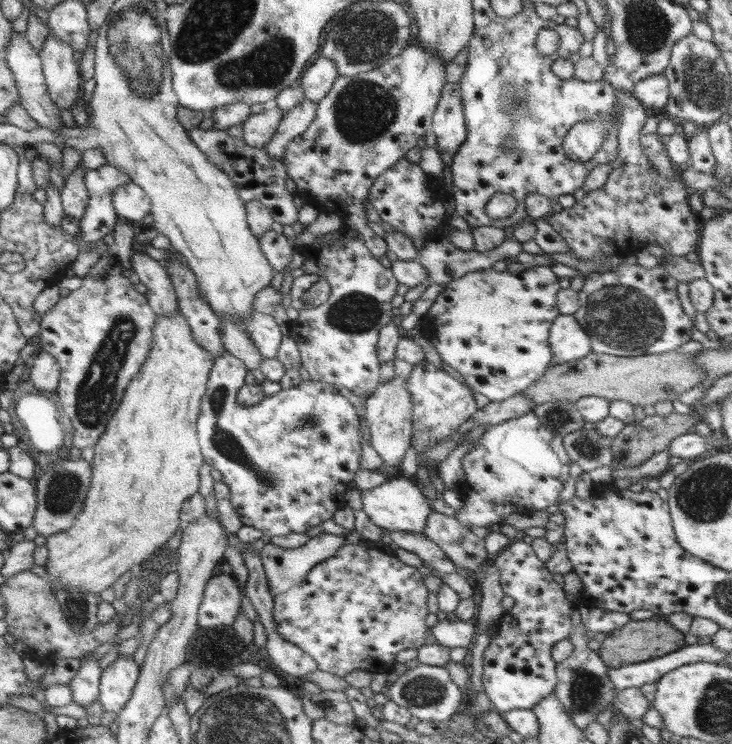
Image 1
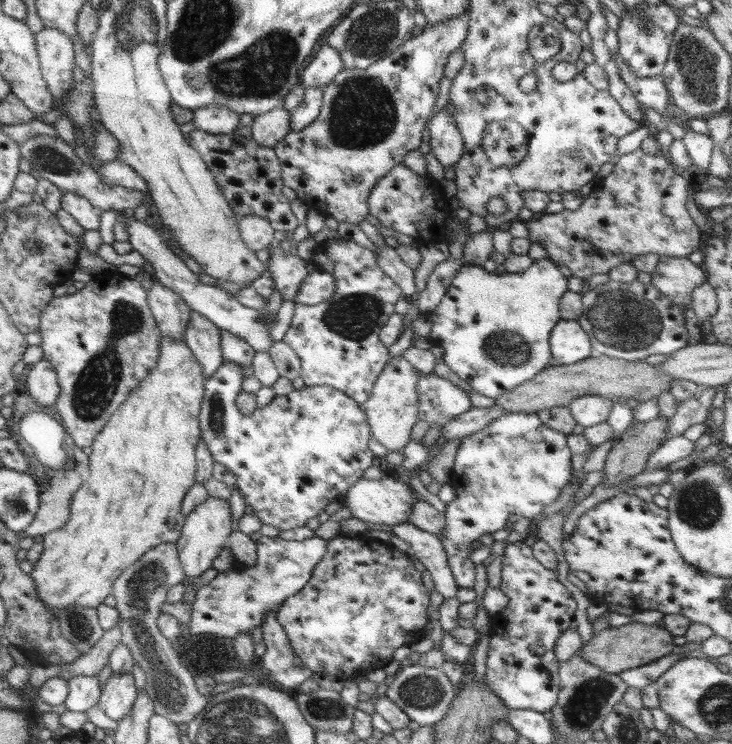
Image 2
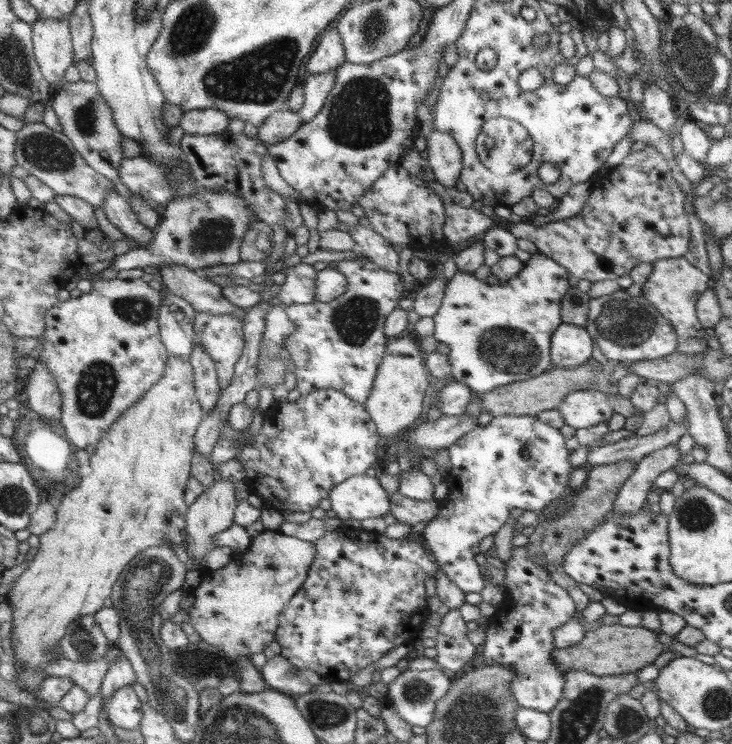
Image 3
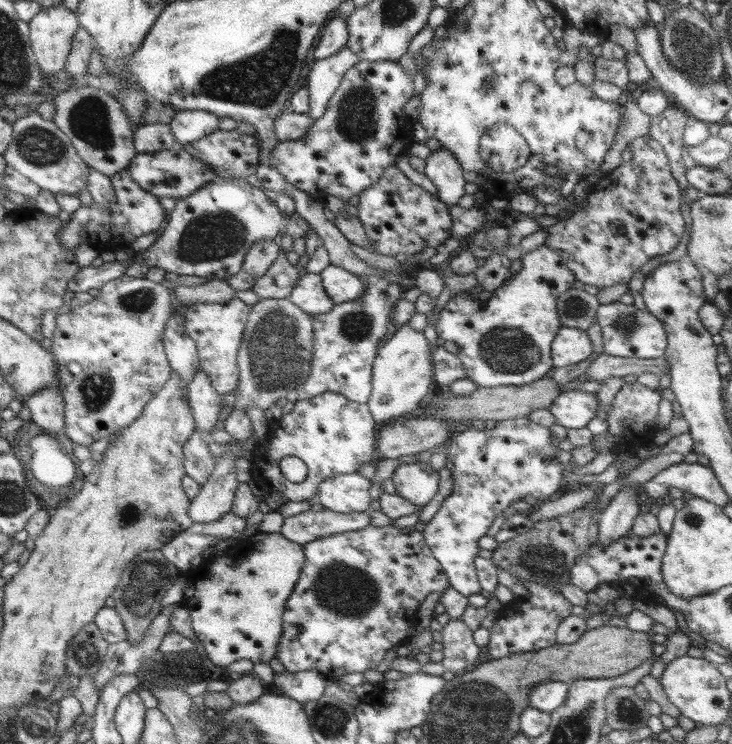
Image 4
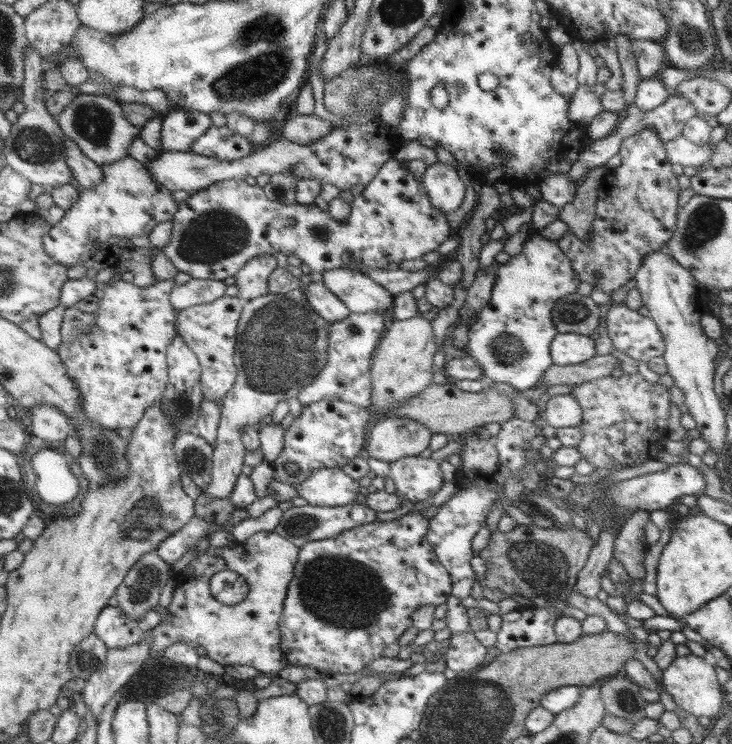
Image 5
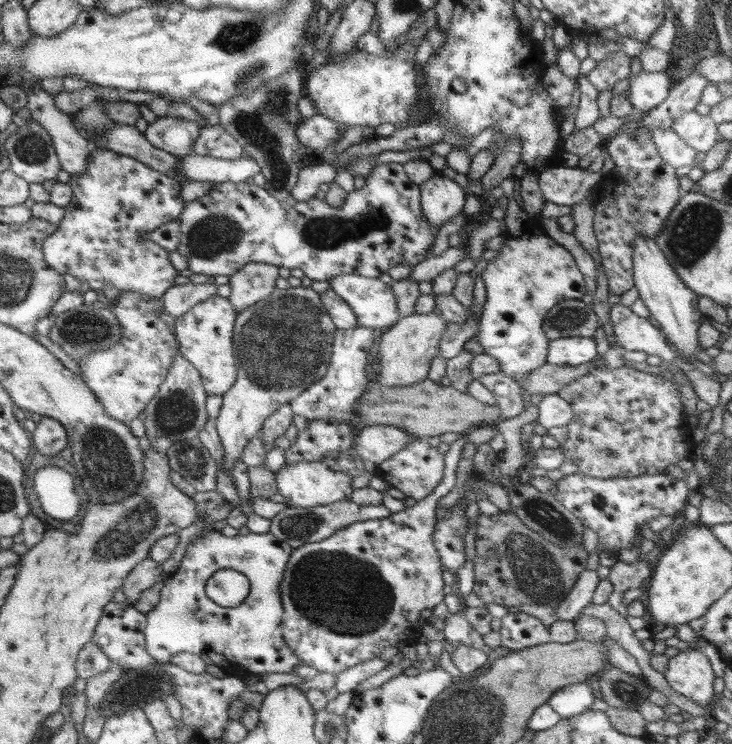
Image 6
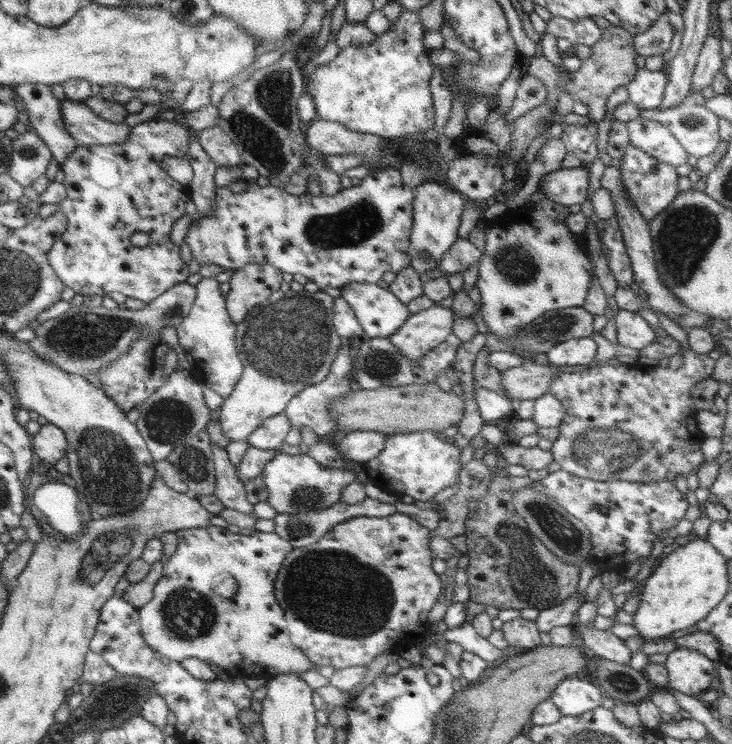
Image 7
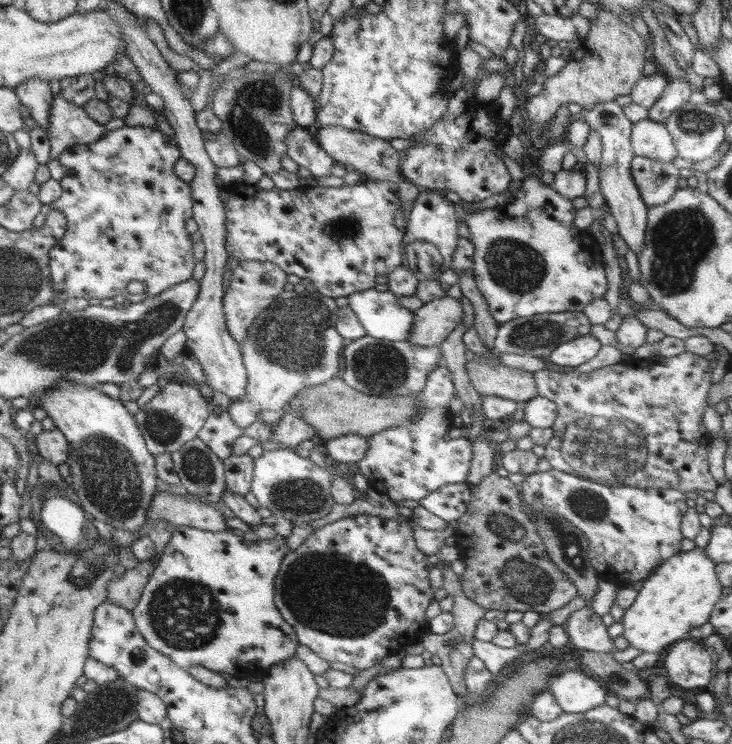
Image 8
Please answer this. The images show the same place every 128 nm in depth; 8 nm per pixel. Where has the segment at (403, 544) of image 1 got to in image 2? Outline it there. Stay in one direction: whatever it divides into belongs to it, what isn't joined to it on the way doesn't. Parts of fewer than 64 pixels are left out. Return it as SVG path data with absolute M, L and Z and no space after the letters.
M408 522L398 523L392 527L394 536L399 536L410 544L408 552L417 564L430 572L436 592L440 592L444 598L455 598L459 587L453 578L448 556L438 536L420 530L416 525Z

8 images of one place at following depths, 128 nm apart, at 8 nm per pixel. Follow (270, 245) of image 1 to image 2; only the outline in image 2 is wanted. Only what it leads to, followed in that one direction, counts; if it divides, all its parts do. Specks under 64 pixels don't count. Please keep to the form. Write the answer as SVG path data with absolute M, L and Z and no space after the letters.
M279 244L269 248L272 249L272 254L268 256L268 269L275 280L275 289L280 292L284 301L295 302L304 278L308 278L310 274L306 267L308 262L295 251L284 252Z

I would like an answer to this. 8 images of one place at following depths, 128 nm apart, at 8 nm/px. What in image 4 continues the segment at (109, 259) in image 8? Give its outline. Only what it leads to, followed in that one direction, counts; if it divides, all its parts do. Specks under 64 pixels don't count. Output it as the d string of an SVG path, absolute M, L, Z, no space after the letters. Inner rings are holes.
M204 110L176 111L170 130L174 136L174 142L184 145L200 140L218 129L219 118L216 114L210 114ZM128 168L118 170L111 176L112 188L116 194L116 201L110 205L100 205L92 202L90 205L81 204L78 210L70 216L70 221L60 227L56 233L58 242L66 252L74 252L80 244L90 244L92 248L99 250L101 256L111 258L116 250L122 250L132 246L132 242L140 236L146 236L150 232L159 232L167 218L167 212L160 199L142 189L130 175Z

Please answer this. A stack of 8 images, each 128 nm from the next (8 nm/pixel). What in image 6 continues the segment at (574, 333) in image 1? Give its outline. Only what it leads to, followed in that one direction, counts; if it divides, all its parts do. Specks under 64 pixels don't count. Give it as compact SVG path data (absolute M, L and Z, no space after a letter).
M583 337L558 338L550 341L546 363L557 366L579 366L599 357L593 339Z

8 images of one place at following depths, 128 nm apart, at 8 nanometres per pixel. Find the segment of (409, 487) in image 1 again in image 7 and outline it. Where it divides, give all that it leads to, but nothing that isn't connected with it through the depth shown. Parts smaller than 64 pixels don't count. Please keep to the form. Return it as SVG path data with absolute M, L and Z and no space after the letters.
M275 452L274 457L266 462L261 472L262 480L268 490L268 504L277 514L298 514L300 512L320 512L342 500L342 489L350 481L358 480L352 467L326 467L312 459L307 454L284 454Z

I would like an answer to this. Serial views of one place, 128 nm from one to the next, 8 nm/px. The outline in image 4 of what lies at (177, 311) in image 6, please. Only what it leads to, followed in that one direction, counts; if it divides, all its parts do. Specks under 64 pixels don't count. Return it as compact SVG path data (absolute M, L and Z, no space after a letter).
M211 280L197 286L178 286L172 289L174 302L184 306L194 303L226 303L236 298L234 290L226 280Z

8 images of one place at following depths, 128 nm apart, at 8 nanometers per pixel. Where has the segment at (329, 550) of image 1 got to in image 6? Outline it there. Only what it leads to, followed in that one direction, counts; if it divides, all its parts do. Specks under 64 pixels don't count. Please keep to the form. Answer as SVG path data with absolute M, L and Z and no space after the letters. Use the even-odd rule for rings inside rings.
M210 531L202 537L192 536L186 552L179 562L176 571L168 575L168 582L160 591L160 600L146 615L144 627L146 652L161 663L168 663L178 652L190 652L208 658L210 662L220 666L226 675L246 677L247 675L270 674L271 672L292 673L298 664L303 664L288 646L282 636L282 615L284 609L278 588L282 583L286 563L288 563L293 548L287 542L280 541L270 532L266 534L249 533L246 535L222 535L220 531ZM222 569L235 570L244 574L249 581L250 594L240 604L240 608L226 610L207 597L206 582L214 572Z

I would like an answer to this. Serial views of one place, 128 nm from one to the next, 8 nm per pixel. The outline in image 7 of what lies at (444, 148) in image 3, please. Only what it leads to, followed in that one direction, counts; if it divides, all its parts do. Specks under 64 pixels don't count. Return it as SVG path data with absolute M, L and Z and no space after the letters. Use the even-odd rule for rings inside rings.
M430 179L418 185L413 190L413 214L414 225L410 231L410 245L408 254L412 260L410 267L414 268L419 275L424 272L436 270L440 266L440 260L448 252L448 248L454 244L458 238L458 226L464 210L464 197L454 188L443 183L433 182ZM420 250L430 256L432 260L420 260Z

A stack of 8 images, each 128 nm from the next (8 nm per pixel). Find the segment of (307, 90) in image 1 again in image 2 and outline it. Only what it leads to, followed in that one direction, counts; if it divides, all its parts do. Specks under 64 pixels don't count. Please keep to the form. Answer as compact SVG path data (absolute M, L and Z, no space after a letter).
M328 45L320 46L314 59L302 70L300 84L304 88L308 87L326 87L334 77L344 69L340 53Z

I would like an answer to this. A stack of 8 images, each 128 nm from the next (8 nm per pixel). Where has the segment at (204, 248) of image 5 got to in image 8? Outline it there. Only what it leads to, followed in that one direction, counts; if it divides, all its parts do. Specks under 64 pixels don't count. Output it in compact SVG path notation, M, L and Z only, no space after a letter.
M361 177L358 184L342 187L302 185L290 190L263 190L255 185L232 183L224 185L227 193L226 249L232 264L242 260L273 262L286 274L310 280L316 290L326 297L348 297L352 292L374 288L376 276L387 275L402 264L402 238L406 232L406 218L398 210L398 184Z

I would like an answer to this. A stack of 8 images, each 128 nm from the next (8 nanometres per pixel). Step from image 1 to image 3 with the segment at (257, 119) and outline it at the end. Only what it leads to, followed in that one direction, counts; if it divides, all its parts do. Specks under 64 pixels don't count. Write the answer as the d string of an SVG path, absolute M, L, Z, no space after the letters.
M277 110L264 120L262 126L258 126L258 138L266 145L286 140L302 123L302 117L297 112Z

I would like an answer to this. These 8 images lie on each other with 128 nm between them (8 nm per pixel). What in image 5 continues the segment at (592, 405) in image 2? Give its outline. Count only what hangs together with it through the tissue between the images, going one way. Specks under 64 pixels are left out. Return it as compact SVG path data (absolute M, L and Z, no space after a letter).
M560 394L550 397L542 418L552 428L568 428L580 426L582 421L582 408L578 400L570 394Z

